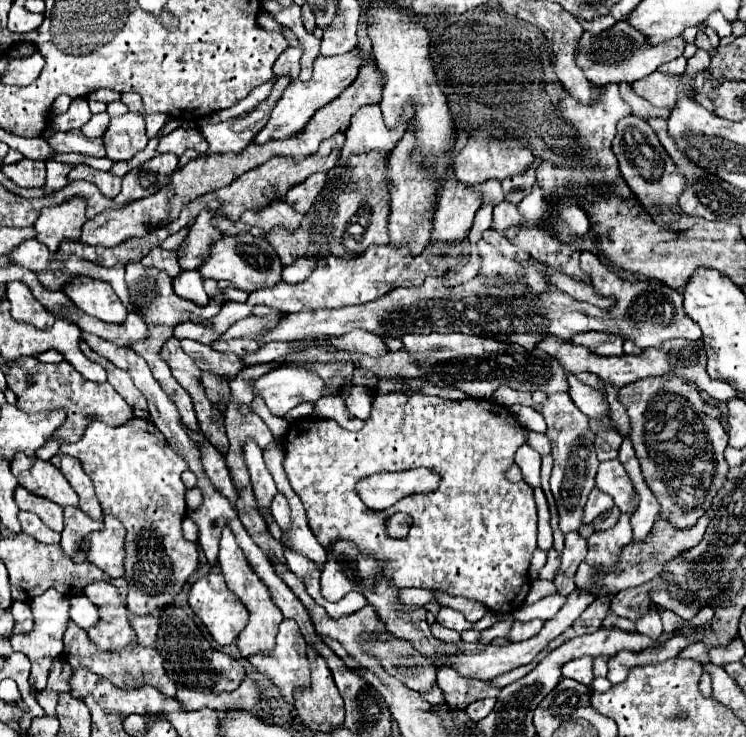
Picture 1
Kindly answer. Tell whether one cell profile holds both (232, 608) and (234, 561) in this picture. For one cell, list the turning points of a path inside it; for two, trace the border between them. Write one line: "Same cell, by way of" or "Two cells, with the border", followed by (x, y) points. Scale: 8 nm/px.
Two cells, with the border (220, 573), (224, 576), (227, 586), (243, 602), (249, 613), (248, 624), (239, 634), (236, 641)

